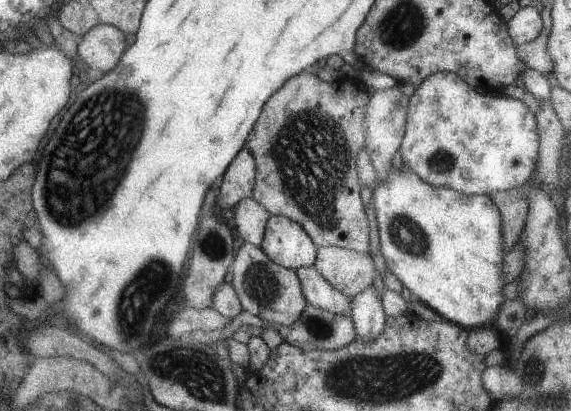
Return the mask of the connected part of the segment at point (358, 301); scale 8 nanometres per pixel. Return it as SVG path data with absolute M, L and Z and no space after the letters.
M374 285L352 298L351 318L355 325L354 340L370 344L380 337L385 326L385 311Z

